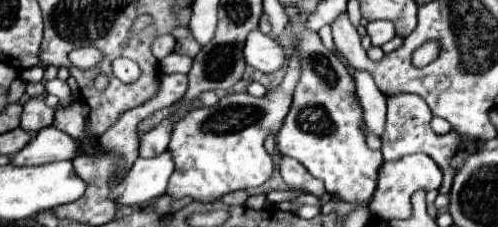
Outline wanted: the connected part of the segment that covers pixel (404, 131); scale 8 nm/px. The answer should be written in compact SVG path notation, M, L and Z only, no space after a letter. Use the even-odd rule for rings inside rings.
M399 94L387 98L387 122L385 122L385 132L381 134L381 154L385 160L395 160L405 154L415 154L423 152L429 158L435 160L439 170L443 172L443 182L439 186L439 194L447 194L453 184L453 176L459 172L467 156L471 156L477 150L477 142L471 138L465 138L463 134L451 130L447 134L437 134L431 130L431 110L425 104L423 98L413 96L413 94Z

